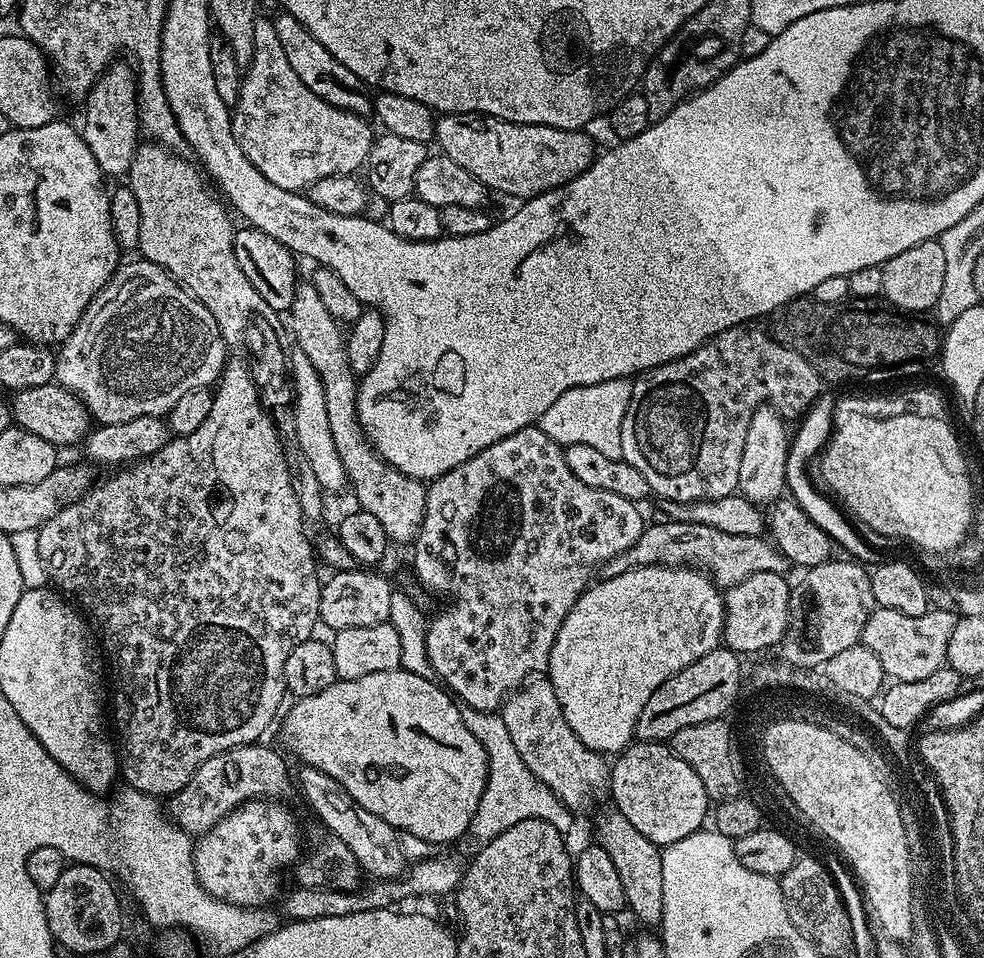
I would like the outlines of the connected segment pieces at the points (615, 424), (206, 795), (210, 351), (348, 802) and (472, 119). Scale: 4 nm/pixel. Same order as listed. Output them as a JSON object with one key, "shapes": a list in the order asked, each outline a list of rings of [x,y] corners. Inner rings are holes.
{"shapes":[[[[626,376],[614,378],[610,382],[598,382],[594,386],[571,388],[546,409],[546,414],[540,416],[538,427],[561,446],[590,446],[606,454],[606,458],[623,460],[622,418],[626,418],[631,393],[632,380]]],[[[264,742],[243,744],[222,754],[214,754],[214,758],[202,762],[202,766],[198,766],[198,770],[190,778],[190,782],[186,782],[184,789],[171,797],[170,816],[183,832],[203,834],[222,818],[226,818],[226,814],[234,811],[241,802],[249,798],[284,798],[291,788],[293,790],[294,784],[293,781],[292,784],[288,781],[288,764],[274,749],[267,748]]],[[[135,258],[127,264],[121,263],[117,267],[116,273],[112,275],[112,279],[100,293],[93,298],[88,304],[88,309],[82,314],[82,318],[74,326],[74,330],[64,339],[64,343],[59,345],[56,352],[56,379],[55,383],[60,384],[66,390],[70,390],[81,400],[84,408],[87,410],[89,417],[97,425],[117,424],[118,422],[134,422],[134,418],[146,418],[147,416],[167,417],[175,403],[180,398],[185,397],[196,388],[208,388],[215,385],[219,381],[221,372],[224,371],[226,363],[226,345],[222,334],[218,330],[218,322],[214,322],[214,314],[210,314],[210,310],[206,310],[206,306],[202,306],[202,302],[198,302],[191,296],[181,284],[176,283],[176,279],[166,270],[162,270],[154,262],[143,258]]],[[[307,766],[301,769],[298,790],[300,788],[304,794],[313,814],[328,827],[325,829],[346,842],[347,848],[354,853],[354,858],[358,858],[361,873],[373,880],[392,880],[401,876],[406,871],[406,863],[404,864],[404,848],[400,845],[401,837],[397,829],[392,828],[390,822],[382,822],[378,814],[370,814],[370,810],[358,806],[358,802],[354,802],[354,798],[350,798],[344,787],[330,778],[330,774],[322,774],[322,770]]],[[[445,112],[437,119],[436,139],[434,144],[435,147],[440,147],[437,149],[439,149],[443,155],[450,158],[450,162],[458,162],[458,166],[462,166],[462,170],[474,174],[474,178],[478,178],[478,182],[482,182],[484,187],[491,190],[493,193],[501,192],[504,196],[520,196],[519,198],[527,198],[537,196],[543,192],[549,192],[555,188],[560,188],[562,185],[570,183],[571,180],[577,180],[577,178],[592,165],[592,161],[595,160],[598,155],[598,148],[592,145],[592,140],[587,136],[588,134],[589,133],[584,130],[562,130],[554,126],[546,126],[545,124],[515,124],[509,120],[499,120],[497,116],[483,116],[480,112]]]]}

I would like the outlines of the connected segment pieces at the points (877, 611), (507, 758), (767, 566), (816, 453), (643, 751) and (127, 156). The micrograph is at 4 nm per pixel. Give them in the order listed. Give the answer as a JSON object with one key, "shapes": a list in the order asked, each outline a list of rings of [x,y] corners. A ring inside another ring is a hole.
{"shapes":[[[[877,606],[866,618],[860,639],[874,650],[878,662],[882,662],[885,677],[893,681],[918,682],[918,678],[926,678],[934,674],[934,670],[945,667],[948,642],[956,622],[957,617],[951,611],[929,610],[921,616],[911,616]]],[[[461,707],[462,722],[466,722],[466,730],[482,742],[482,750],[488,755],[488,777],[486,788],[482,794],[482,802],[478,802],[478,810],[472,819],[471,835],[476,835],[480,842],[493,840],[502,830],[510,830],[514,822],[522,822],[526,818],[542,818],[542,822],[550,822],[558,831],[571,833],[574,814],[565,804],[534,774],[530,774],[530,766],[522,762],[514,742],[506,730],[506,722],[496,712],[479,712],[473,708]]],[[[667,520],[661,524],[647,525],[642,530],[638,542],[630,546],[630,550],[599,565],[598,572],[601,577],[607,578],[629,572],[632,568],[649,568],[655,564],[661,564],[664,568],[685,566],[699,568],[701,572],[711,576],[712,581],[721,590],[733,588],[738,582],[750,578],[750,574],[770,574],[771,572],[784,574],[790,568],[787,558],[776,549],[771,539],[763,535],[746,537],[726,534],[725,531],[716,530],[711,526]]],[[[828,390],[821,391],[819,398],[808,407],[807,412],[804,413],[802,419],[797,423],[801,424],[798,425],[797,428],[794,428],[794,431],[791,433],[790,443],[788,445],[788,457],[786,458],[786,488],[790,493],[791,499],[795,500],[796,505],[802,510],[806,510],[806,514],[813,522],[818,526],[822,526],[822,530],[826,530],[826,534],[832,539],[833,545],[840,547],[841,544],[841,546],[848,551],[845,553],[847,553],[851,559],[865,566],[875,566],[881,563],[882,556],[879,556],[879,554],[856,533],[857,525],[855,523],[852,523],[853,525],[848,524],[849,517],[845,515],[823,491],[820,493],[819,490],[812,485],[811,478],[808,477],[808,463],[810,463],[812,459],[813,463],[813,461],[823,453],[825,444],[827,444],[828,440],[832,437],[832,415],[836,409],[836,401],[837,397],[835,395],[831,396]]],[[[633,742],[619,753],[610,764],[611,792],[611,803],[626,814],[626,822],[661,846],[682,842],[682,838],[701,831],[710,816],[702,778],[664,742]]],[[[113,62],[108,65],[83,101],[82,135],[86,146],[90,146],[90,154],[94,154],[94,162],[98,162],[98,166],[108,178],[127,177],[134,154],[142,140],[136,73],[127,63],[120,63]]]]}

